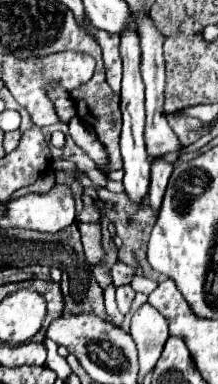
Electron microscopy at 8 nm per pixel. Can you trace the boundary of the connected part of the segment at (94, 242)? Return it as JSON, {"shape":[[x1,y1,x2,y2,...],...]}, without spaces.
{"shape":[[80,223,80,235,82,235,82,245,86,251,86,257,90,263,98,263,102,257,102,245,100,245,100,225,98,223]]}

